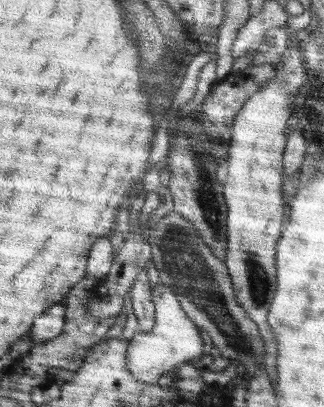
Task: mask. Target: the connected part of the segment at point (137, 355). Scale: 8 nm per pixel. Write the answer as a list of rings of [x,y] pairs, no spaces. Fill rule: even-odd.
[[[159,279],[158,286],[151,290],[155,305],[155,323],[150,332],[137,332],[129,341],[127,367],[142,383],[156,384],[161,375],[176,371],[178,365],[202,357],[204,344],[197,326],[182,309],[177,295]]]

